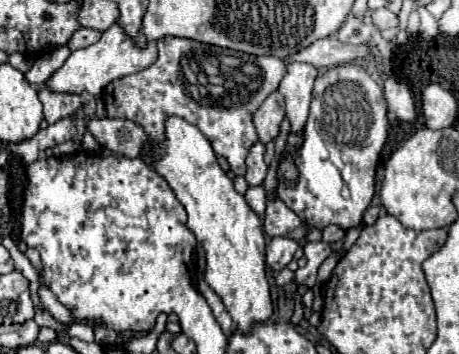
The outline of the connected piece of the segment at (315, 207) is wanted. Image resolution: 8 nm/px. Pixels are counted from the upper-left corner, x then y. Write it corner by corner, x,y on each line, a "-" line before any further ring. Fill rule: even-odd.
344,64
328,68
322,76
318,76
312,96
314,98
306,132
303,132
302,148
295,160
299,171
298,184
292,188
280,182
276,192
290,210
294,210
306,224
314,228
324,228
328,224
336,224
340,228
354,228
360,224
362,214
370,206
370,200
374,196
376,164
390,130
388,106
382,96
382,86
362,66

